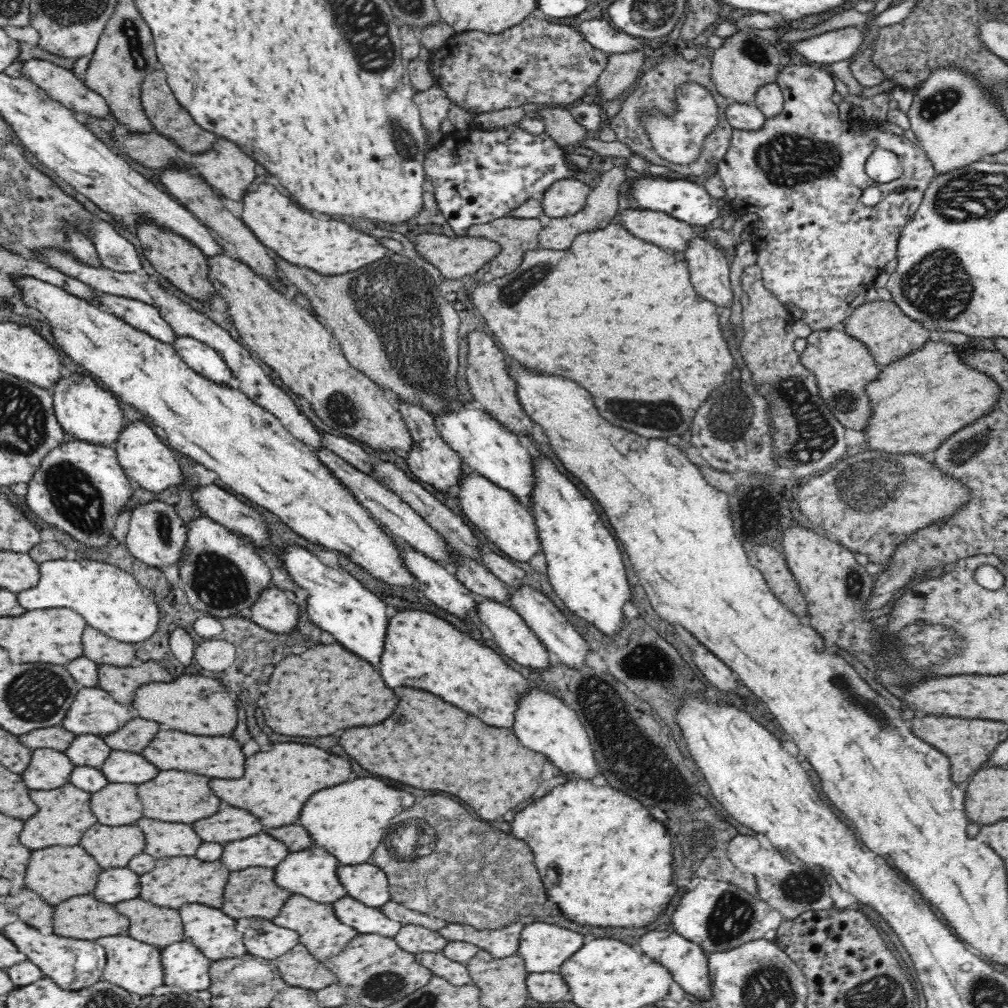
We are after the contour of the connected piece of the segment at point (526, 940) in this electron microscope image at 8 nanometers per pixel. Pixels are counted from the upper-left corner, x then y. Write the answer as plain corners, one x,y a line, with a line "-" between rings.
526,924
520,936
520,954
528,972
554,972
582,948
582,934
554,924

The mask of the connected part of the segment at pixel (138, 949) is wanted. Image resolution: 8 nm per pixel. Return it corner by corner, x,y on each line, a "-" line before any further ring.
108,936
108,938
96,940
96,944
104,946
106,956
108,956
106,968
102,972
102,980
122,986
124,990
134,993
138,998
152,995
154,988
164,984
164,970
162,970
158,948
154,948
150,944
142,944
130,936

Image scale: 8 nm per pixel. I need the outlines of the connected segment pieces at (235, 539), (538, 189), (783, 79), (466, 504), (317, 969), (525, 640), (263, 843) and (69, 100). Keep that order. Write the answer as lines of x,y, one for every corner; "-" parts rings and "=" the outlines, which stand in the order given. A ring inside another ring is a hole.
202,515
186,525
187,539
177,566
188,602
201,614
216,618
241,616
250,619
251,606
259,594
273,586
270,569
248,540
215,520
=
515,124
500,128
484,129
471,125
443,135
441,142
425,153
425,174
430,176
438,207
454,229
455,236
462,236
473,224
486,224
494,219
509,216
509,212
525,200
542,197
556,181
582,178
582,172
564,157
562,145
554,142
545,131
532,135
=
785,65
777,74
777,85
783,90
784,95
784,110
774,116
767,118
764,121
763,127
757,131
745,131
734,129
731,134
730,144
726,154
718,160
716,172
722,179
726,191
726,202
733,208
743,212
756,212
759,215
760,222
764,224
760,228
762,230
762,238
756,238
756,250
758,257
754,265
761,268
764,286
772,292
780,303
786,306
787,304
795,304
798,308
802,308
804,314
802,321
810,325
813,331
822,329
842,328
842,324
846,321
846,310
856,296
861,292
872,288
874,279
884,271
884,266
897,258
898,240
902,228
908,224
912,217
916,214
921,200
923,199
925,190
934,177
937,175
933,169
932,163
926,156
926,153
920,145
906,139
904,135
899,136
888,131
880,131
878,129
882,124
872,124
866,120
862,122
849,121
843,124
839,118
838,104
835,104
831,96
834,94
834,79
832,74
819,68
817,65
-
876,149
884,149
893,152
898,156
898,178
890,180
887,183
878,183
873,178
868,176
865,171
865,164
868,157
-
876,185
882,191
882,199
874,206
866,206
860,201
862,191
868,186
=
463,464
462,480
458,484
458,500
464,514
474,522
476,528
494,542
502,552
520,562
529,562
541,549
538,528
533,513
526,508
514,494
493,484
484,476
473,474
=
302,944
280,956
276,966
290,986
320,990
336,982
336,976
326,970
=
482,599
482,602
477,604
477,615
482,624
488,626
488,630
494,636
493,639
504,654
508,655
512,660
524,667
536,669
536,671
543,671
551,665
552,654
542,646
542,642
525,623
525,620
508,604
=
266,832
250,836
246,840
236,840
226,844
222,854
222,864
228,870
244,870
250,866
266,866
274,868
288,856
288,846
280,844
=
36,58
24,61
20,70
24,77
45,90
52,100
57,100
79,117
107,118
112,115
104,97
90,90
72,70

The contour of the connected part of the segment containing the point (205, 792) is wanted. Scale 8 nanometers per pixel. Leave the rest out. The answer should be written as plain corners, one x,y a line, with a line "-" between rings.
160,772
148,784
138,786
144,816
164,822
196,822
208,816
214,816
220,806
220,798
210,790
206,776
196,776
190,772

